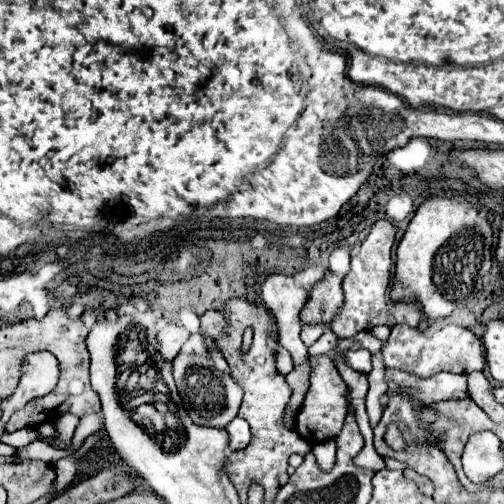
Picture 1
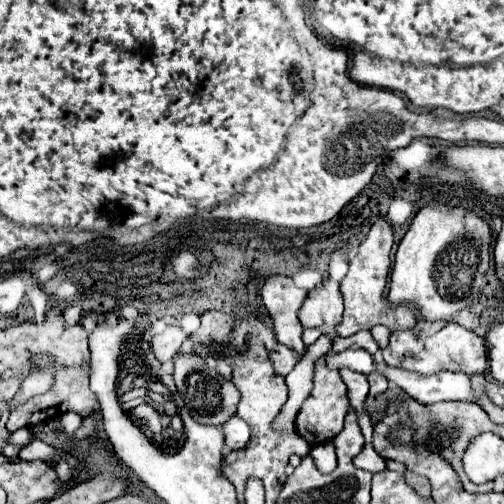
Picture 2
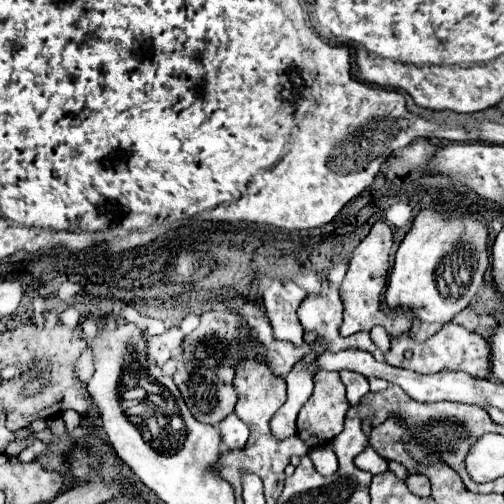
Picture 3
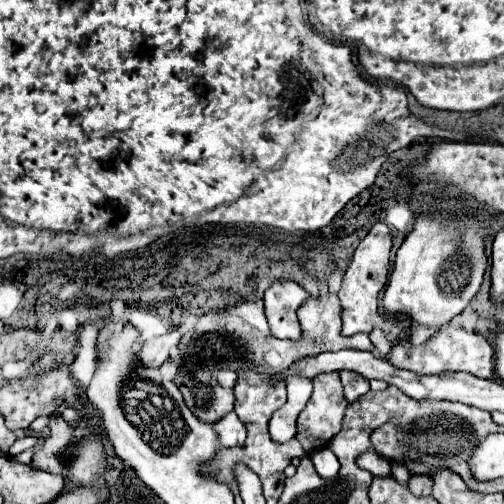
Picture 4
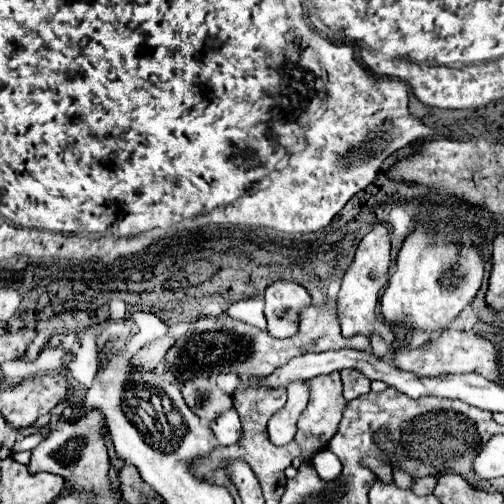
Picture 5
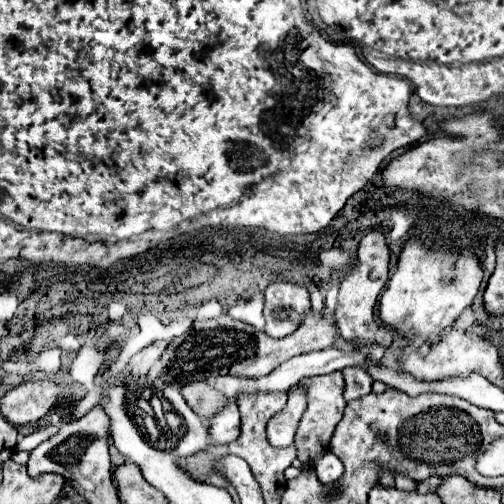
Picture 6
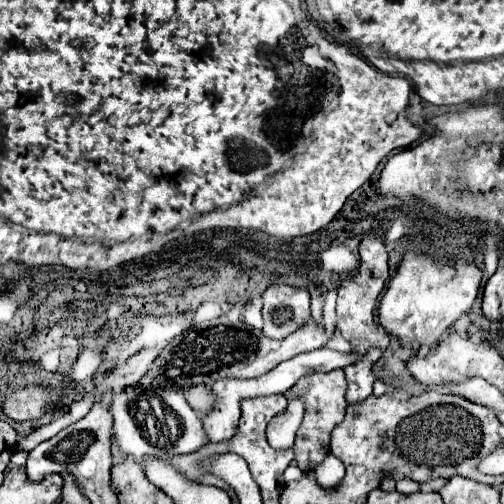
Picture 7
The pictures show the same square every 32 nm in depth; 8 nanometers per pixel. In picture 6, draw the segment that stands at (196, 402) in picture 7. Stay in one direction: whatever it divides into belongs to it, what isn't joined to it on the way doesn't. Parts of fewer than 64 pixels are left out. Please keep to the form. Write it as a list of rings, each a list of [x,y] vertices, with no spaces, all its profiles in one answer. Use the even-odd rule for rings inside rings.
[[[196,382],[184,386],[182,396],[200,418],[212,416],[212,412],[216,412],[216,408],[224,404],[224,396],[220,396],[220,392],[216,392],[214,386],[208,382]]]

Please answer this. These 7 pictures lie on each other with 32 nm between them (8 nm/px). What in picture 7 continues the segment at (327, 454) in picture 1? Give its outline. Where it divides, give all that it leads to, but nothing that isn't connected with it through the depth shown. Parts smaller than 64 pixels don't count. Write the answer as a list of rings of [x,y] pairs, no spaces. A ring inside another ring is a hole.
[[[328,454],[326,460],[314,470],[314,474],[316,474],[316,482],[322,488],[330,490],[330,488],[336,488],[340,484],[340,480],[344,478],[344,464],[336,456]]]

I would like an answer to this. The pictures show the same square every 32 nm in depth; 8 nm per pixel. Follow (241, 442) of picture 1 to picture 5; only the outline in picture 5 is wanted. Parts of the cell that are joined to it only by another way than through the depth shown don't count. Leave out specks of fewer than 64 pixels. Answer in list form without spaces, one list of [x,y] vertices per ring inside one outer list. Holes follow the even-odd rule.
[[[230,408],[230,410],[222,412],[218,418],[214,418],[210,422],[210,428],[212,428],[218,444],[222,444],[222,446],[236,444],[242,436],[242,426],[240,426],[240,418],[238,418],[236,408]]]

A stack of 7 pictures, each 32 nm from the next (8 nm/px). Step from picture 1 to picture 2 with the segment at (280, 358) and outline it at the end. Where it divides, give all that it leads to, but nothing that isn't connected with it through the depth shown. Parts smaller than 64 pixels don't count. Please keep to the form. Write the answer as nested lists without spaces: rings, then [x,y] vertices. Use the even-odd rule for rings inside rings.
[[[276,342],[274,348],[270,348],[270,360],[272,360],[274,372],[285,377],[298,362],[298,356],[290,346],[284,346],[284,344]]]

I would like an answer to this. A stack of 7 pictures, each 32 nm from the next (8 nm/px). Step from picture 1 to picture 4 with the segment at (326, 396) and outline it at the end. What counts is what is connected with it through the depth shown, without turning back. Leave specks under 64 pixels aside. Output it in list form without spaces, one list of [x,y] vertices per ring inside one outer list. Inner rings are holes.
[[[336,372],[320,374],[320,376],[312,378],[312,386],[314,386],[314,392],[310,396],[310,402],[298,416],[298,434],[296,434],[296,440],[300,440],[306,456],[310,456],[318,448],[324,448],[340,432],[344,408],[348,406],[346,398],[344,398],[344,388],[342,388],[340,376]]]

